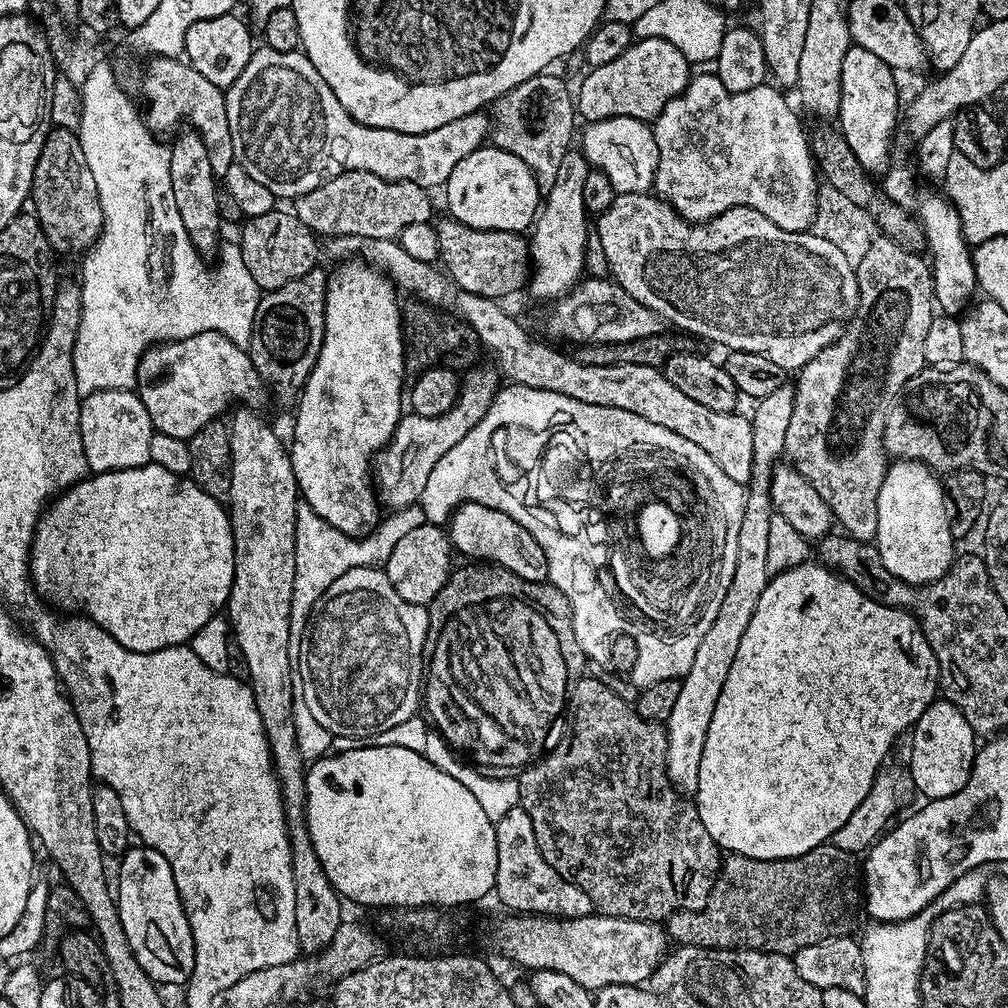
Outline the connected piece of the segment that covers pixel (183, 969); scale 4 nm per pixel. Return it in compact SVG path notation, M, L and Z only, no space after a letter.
M132 846L119 857L118 864L120 873L114 876L116 909L138 966L142 966L142 970L146 970L157 985L187 985L196 961L196 943L174 882L174 870L170 870L170 862L166 862L158 850Z

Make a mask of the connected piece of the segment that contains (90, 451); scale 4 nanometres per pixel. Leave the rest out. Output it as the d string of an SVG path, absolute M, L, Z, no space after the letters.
M130 388L98 390L80 401L82 450L93 473L137 468L150 461L154 429L139 391Z

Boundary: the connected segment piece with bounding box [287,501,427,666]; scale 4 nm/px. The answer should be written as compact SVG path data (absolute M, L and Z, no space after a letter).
M301 501L297 503L295 514L295 572L294 572L294 589L291 595L290 606L290 641L287 654L290 656L290 662L296 666L300 663L301 642L304 627L308 621L309 614L313 610L318 598L322 596L338 580L346 571L364 567L375 567L383 565L389 558L392 549L396 543L403 539L409 531L419 528L427 523L425 511L422 510L417 502L410 507L404 507L391 511L367 536L353 537L342 534L340 530L335 530L334 526L326 522L325 519L319 518L318 514L314 513L308 503Z

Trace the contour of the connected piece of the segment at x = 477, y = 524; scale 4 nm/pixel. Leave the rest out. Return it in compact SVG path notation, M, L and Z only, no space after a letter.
M461 503L455 509L446 531L451 537L451 545L464 558L476 562L497 564L522 578L526 582L545 583L548 580L548 559L538 546L536 534L532 528L524 528L515 515L507 516L503 507L491 508L485 504Z

